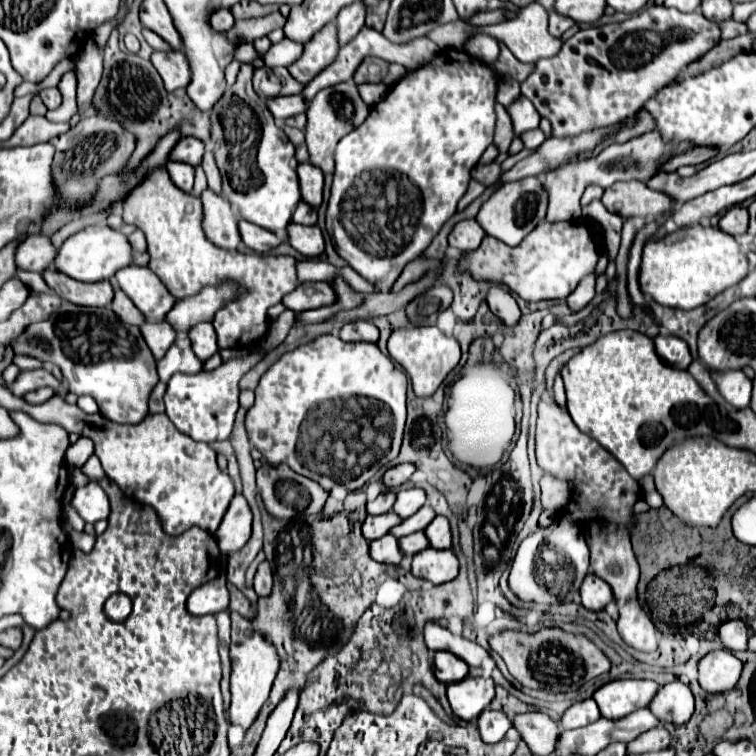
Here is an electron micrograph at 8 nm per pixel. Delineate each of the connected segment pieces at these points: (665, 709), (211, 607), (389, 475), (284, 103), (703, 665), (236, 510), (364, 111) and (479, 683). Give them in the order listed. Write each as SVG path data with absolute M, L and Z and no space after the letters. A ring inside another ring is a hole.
M681 681L667 683L657 691L657 697L653 697L649 709L653 709L661 721L675 725L687 723L693 715L693 693Z
M226 572L220 573L214 580L207 582L203 587L197 587L191 595L189 613L195 616L214 615L225 609L229 603Z
M401 463L401 465L389 469L389 471L383 475L383 483L385 483L387 487L401 487L401 485L405 485L405 483L411 479L411 475L413 475L415 471L417 471L417 467L415 467L413 463Z
M289 95L289 97L273 97L273 99L267 99L267 109L271 111L271 115L279 121L287 119L287 117L293 117L301 111L307 109L307 103L301 101L299 95Z
M711 651L699 661L699 685L707 693L723 693L733 689L741 675L741 667L743 663L731 651Z
M235 495L229 511L225 513L221 529L215 533L222 554L229 555L240 550L251 537L253 515L245 497Z
M343 81L333 87L321 89L313 101L309 103L307 109L307 127L305 127L305 137L307 137L307 149L311 155L311 163L323 169L323 173L333 173L333 149L339 143L339 139L345 133L351 133L357 125L365 121L369 115L371 107L363 103L357 85L353 81Z
M467 677L465 681L449 685L447 697L453 713L463 721L471 721L477 719L495 699L495 683L493 679Z

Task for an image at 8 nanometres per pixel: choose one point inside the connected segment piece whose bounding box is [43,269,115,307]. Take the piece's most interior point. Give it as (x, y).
(101, 294)

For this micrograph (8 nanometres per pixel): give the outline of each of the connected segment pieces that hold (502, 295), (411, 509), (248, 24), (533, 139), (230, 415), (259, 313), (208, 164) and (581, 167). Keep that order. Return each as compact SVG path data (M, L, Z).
M493 285L487 293L487 303L489 309L505 323L505 325L515 325L521 317L521 311L517 307L517 301L513 299L511 291L501 285Z
M413 487L413 489L399 489L397 491L397 501L393 505L393 511L401 517L407 519L411 515L415 515L427 501L427 495L423 489Z
M275 11L267 17L259 17L259 19L247 19L247 21L237 21L237 25L233 27L233 33L225 33L231 41L237 43L247 43L247 41L255 41L257 37L263 37L267 33L271 33L273 29L279 29L285 25L285 17Z
M533 129L533 131L527 131L523 135L519 135L525 143L525 149L537 149L543 141L545 141L545 133L541 129Z
M247 355L237 357L227 363L221 363L213 371L199 371L195 375L187 373L175 373L165 391L165 407L167 417L171 423L185 435L189 435L195 441L213 443L229 439L235 423L235 413L239 409L239 379L259 363L259 355Z
M167 171L153 173L153 177L149 177L149 181L145 181L145 185L141 185L141 189L137 189L137 193L133 193L133 197L125 199L123 221L133 223L135 227L139 227L145 233L147 253L151 257L149 269L161 279L161 283L169 289L169 293L177 301L197 295L205 287L219 287L227 281L235 283L235 287L237 287L235 299L227 301L225 307L221 307L213 319L213 327L215 327L217 339L219 339L219 349L259 347L259 343L263 341L263 337L269 331L269 315L267 315L269 307L281 303L281 299L287 293L291 293L293 289L297 289L297 285L299 285L297 261L293 257L273 257L273 255L257 255L257 253L247 255L247 253L235 253L235 251L227 251L227 249L213 245L203 231L203 203L197 197L191 197L189 193L177 189L173 185L173 181L169 179Z
M211 143L205 145L205 161L201 163L201 167L207 175L209 189L215 193L221 193L221 173L219 173L219 167L215 163L215 157L213 157L213 145Z
M657 131L645 133L641 137L635 137L633 141L627 141L625 145L611 145L609 149L603 149L601 155L593 157L593 161L571 161L565 165L559 165L553 169L553 173L545 175L545 189L549 189L549 209L547 209L547 219L551 223L555 221L577 221L582 217L582 207L580 204L581 195L587 185L601 185L603 189L611 187L617 181L649 181L659 163L669 159L673 151L683 151L691 145L661 145L661 137L657 137Z

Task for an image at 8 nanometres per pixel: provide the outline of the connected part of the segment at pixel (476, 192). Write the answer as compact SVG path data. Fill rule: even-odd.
M473 179L473 181L469 183L469 189L467 189L467 193L465 193L465 195L463 195L463 199L459 201L459 207L457 207L457 211L463 211L467 205L471 205L471 203L473 203L473 201L475 201L479 195L483 195L483 191L485 191L485 189L487 189L487 187L485 187L483 183L479 185L479 183Z

